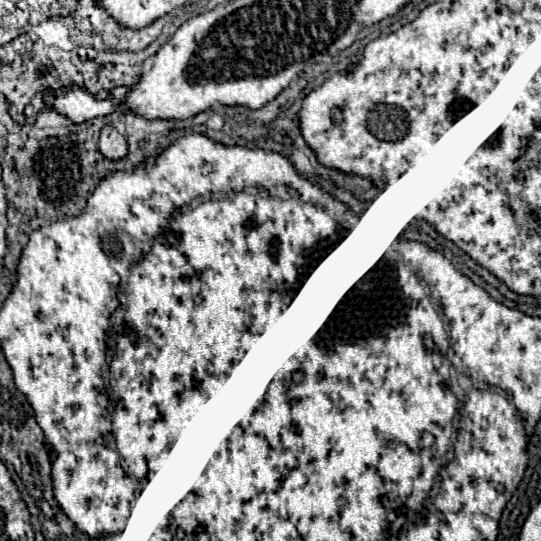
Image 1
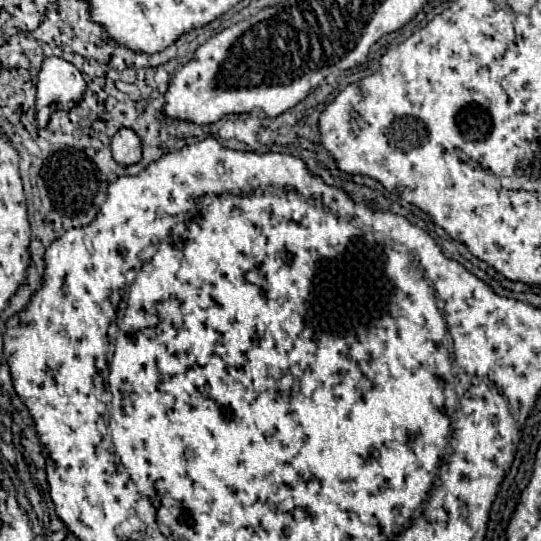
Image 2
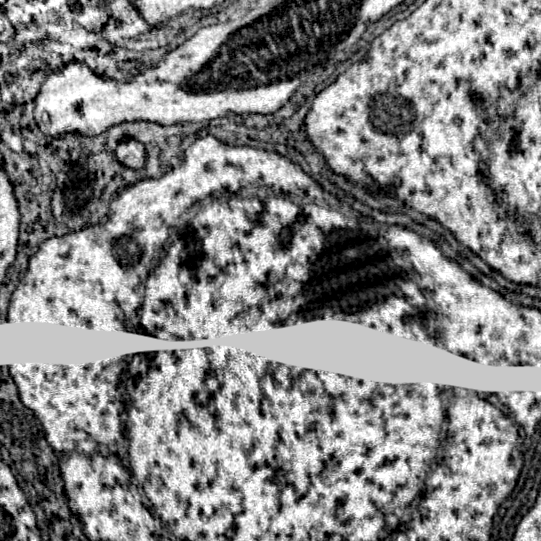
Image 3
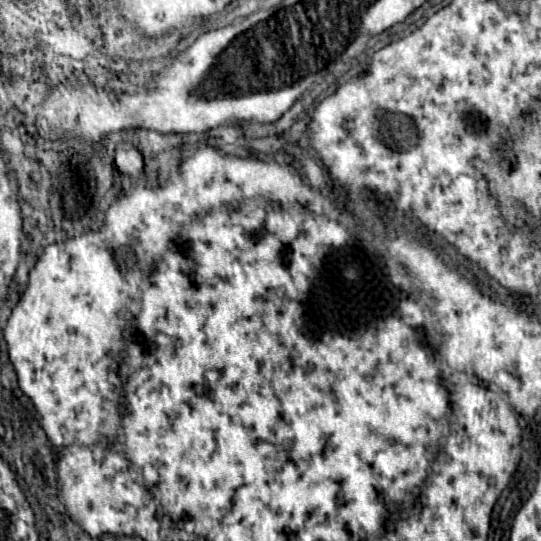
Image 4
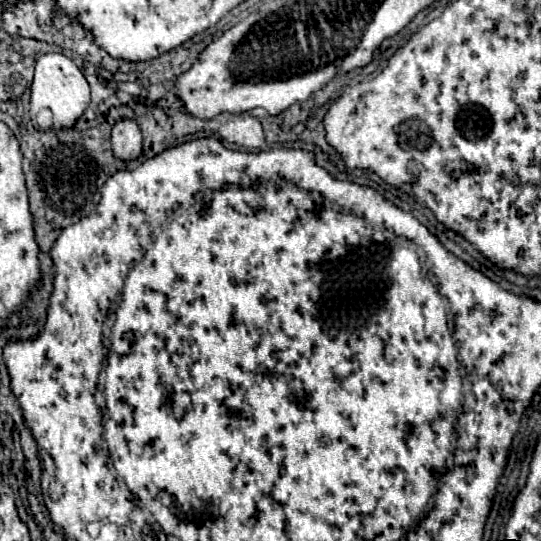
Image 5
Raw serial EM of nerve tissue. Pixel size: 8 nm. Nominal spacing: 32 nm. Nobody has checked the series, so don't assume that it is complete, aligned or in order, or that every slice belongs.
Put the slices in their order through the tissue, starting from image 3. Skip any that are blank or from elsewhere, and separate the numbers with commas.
3, 4, 1, 2, 5

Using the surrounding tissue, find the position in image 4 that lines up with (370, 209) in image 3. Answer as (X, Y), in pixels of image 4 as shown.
(369, 224)

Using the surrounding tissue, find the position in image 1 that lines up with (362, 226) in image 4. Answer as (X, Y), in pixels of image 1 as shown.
(348, 215)

